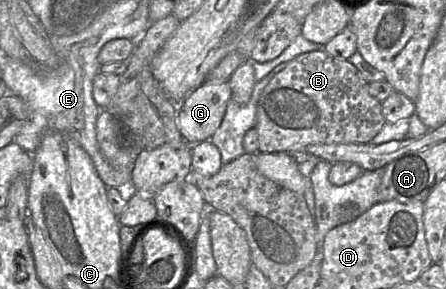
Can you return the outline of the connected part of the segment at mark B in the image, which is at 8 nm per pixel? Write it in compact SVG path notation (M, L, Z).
M325 50L298 55L260 95L255 124L258 152L305 151L310 144L369 144L386 121L382 102L370 95L368 84L347 59L335 58Z

